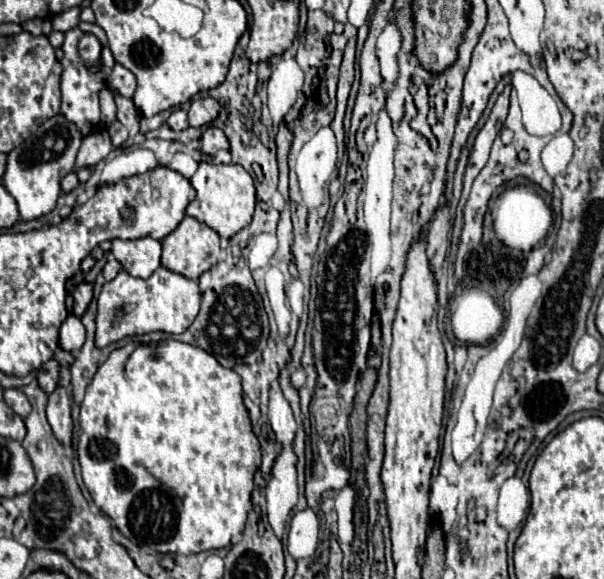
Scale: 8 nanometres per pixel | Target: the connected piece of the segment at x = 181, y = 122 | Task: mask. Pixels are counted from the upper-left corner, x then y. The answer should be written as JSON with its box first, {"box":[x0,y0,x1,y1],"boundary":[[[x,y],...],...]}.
{"box":[168,109,188,131],"boundary":[[[176,109],[170,117],[168,117],[168,125],[174,131],[182,131],[188,129],[188,119],[186,119],[186,111],[184,109]]]}

